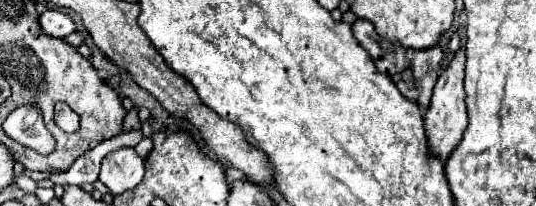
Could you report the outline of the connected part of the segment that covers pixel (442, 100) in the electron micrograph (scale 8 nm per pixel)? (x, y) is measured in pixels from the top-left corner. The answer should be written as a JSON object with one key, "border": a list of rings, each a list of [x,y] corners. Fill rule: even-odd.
{"border":[[[465,28],[458,29],[458,35],[461,39],[461,47],[454,53],[454,59],[450,61],[450,67],[444,69],[438,77],[438,83],[434,87],[434,95],[430,101],[430,107],[426,111],[424,117],[424,125],[426,125],[426,135],[428,135],[428,145],[430,151],[436,157],[442,157],[444,161],[448,159],[448,155],[454,151],[454,147],[460,143],[462,133],[468,125],[468,115],[466,115],[466,103],[464,103],[464,77],[465,77],[465,62],[464,54],[467,37],[465,35]]]}

